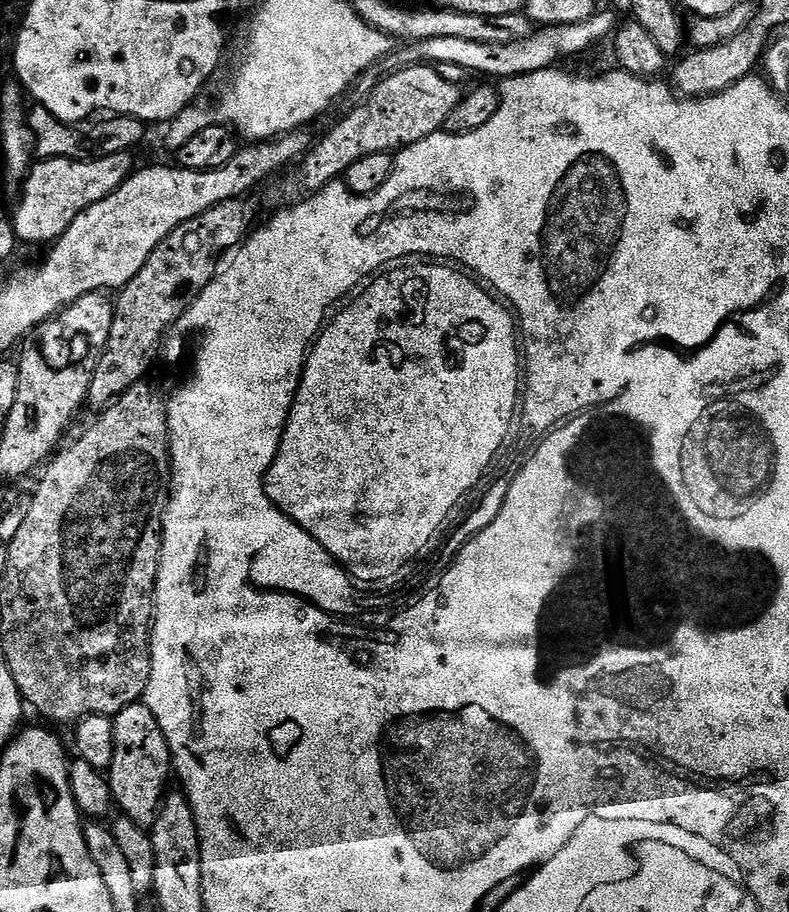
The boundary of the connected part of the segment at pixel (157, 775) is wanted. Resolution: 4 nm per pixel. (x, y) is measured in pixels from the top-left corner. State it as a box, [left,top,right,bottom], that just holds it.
[106,702,173,829]

